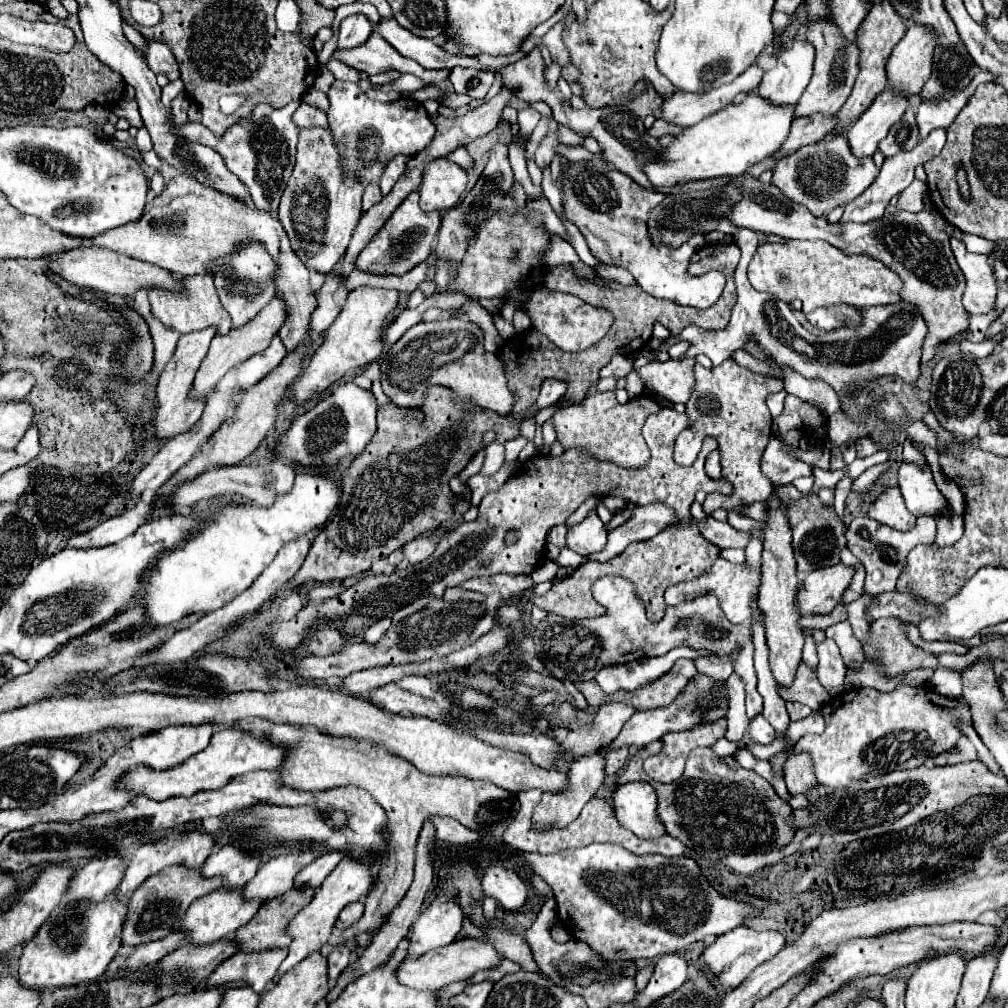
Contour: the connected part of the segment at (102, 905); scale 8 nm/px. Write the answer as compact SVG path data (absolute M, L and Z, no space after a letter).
M114 893L98 903L62 901L52 917L26 943L20 957L20 983L32 989L56 989L98 981L120 947L120 933L128 907Z

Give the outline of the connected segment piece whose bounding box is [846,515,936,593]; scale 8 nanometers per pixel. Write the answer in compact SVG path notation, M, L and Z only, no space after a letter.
M856 517L846 531L848 545L858 545L858 553L874 553L874 593L884 593L884 591L894 591L898 573L904 571L906 555L914 549L914 545L920 543L932 543L936 537L936 523L932 517L918 517L916 527L910 531L898 531L888 525L882 525L870 517Z

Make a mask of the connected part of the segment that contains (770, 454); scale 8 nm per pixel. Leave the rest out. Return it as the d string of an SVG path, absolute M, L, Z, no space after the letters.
M776 429L774 433L770 435L770 443L766 445L764 449L764 455L762 455L762 473L772 481L774 487L778 485L788 485L792 483L796 477L802 477L804 473L804 465L802 461L796 461L792 459L784 447L782 447L782 441L780 437L776 435Z

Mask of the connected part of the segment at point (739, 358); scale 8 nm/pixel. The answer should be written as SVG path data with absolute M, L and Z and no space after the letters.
M738 350L734 352L733 359L740 366L746 367L752 372L763 374L763 375L768 375L769 373L770 376L776 377L781 380L783 380L784 378L783 373L780 370L775 368L772 369L767 363L754 358L745 350Z

